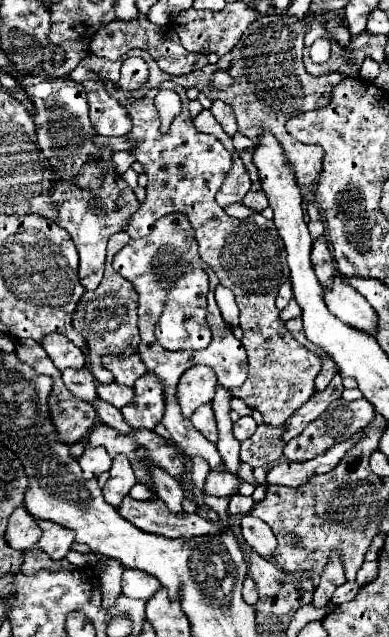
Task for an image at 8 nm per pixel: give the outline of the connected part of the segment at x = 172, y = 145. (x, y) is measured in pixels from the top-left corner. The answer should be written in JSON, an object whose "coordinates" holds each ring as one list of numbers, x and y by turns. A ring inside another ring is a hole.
{"coordinates":[[185,88,173,90,179,94,183,110,173,118,171,128,165,134,159,130,161,120,153,102,125,104,121,100,133,120,133,130,127,138,139,142,139,146,131,152,145,166,149,178,145,188,147,198,127,222,125,232,131,238,145,238,157,218,173,212,187,214,191,226,195,228,201,260,207,262,215,270,219,282,235,294,241,310,239,326,243,330,241,342,249,358,249,376,231,392,253,410,259,410,267,424,279,426,289,418,289,412,297,412,299,406,303,406,315,392,313,380,321,370,321,358,291,338,291,332,279,318,275,298,281,284,289,280,289,270,283,240,279,238,273,220,267,220,261,214,237,220,227,216,215,202,215,192,221,188,227,172,231,170,231,154,215,136,195,130,187,110,189,100]]}

